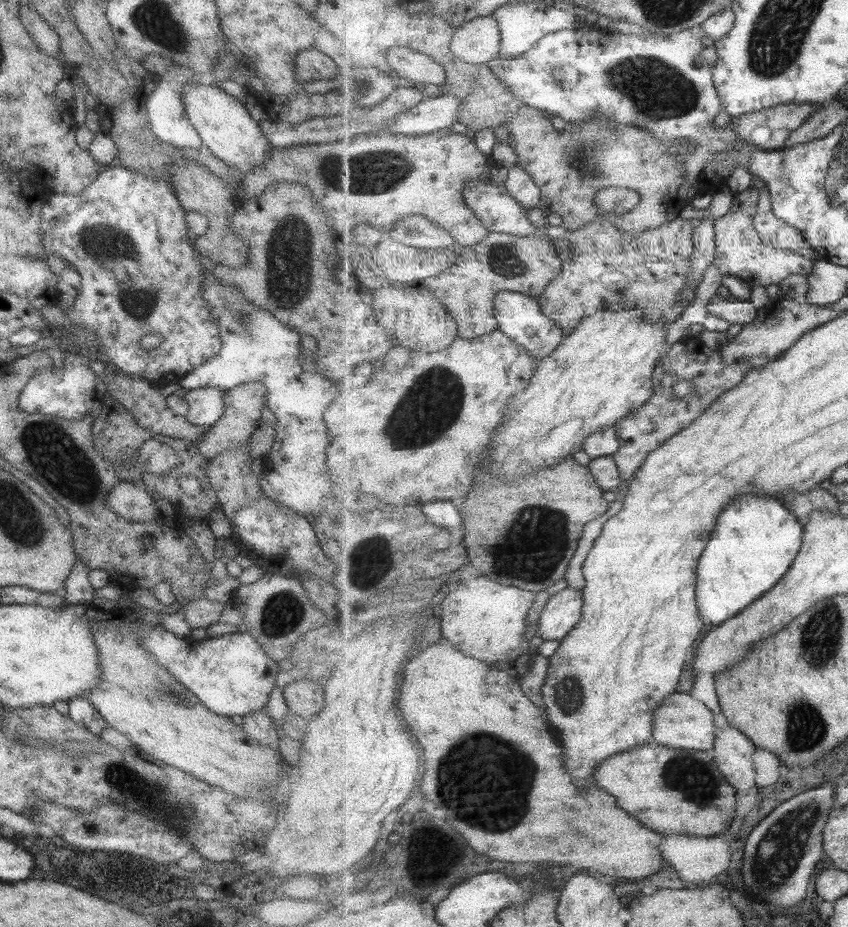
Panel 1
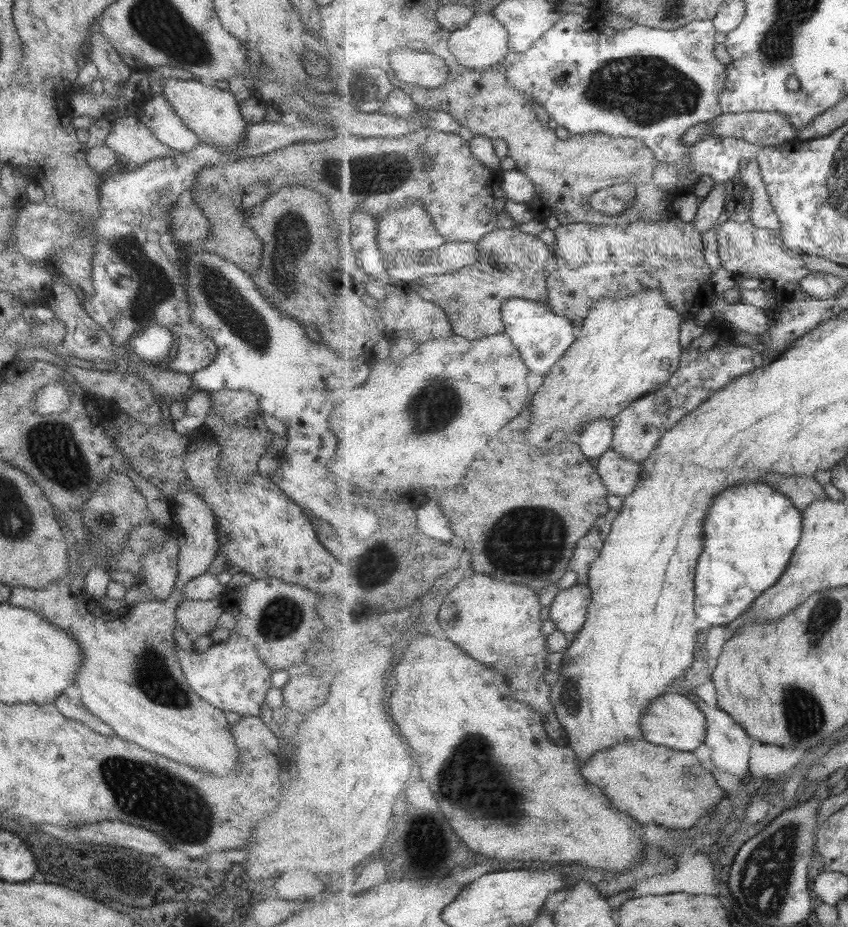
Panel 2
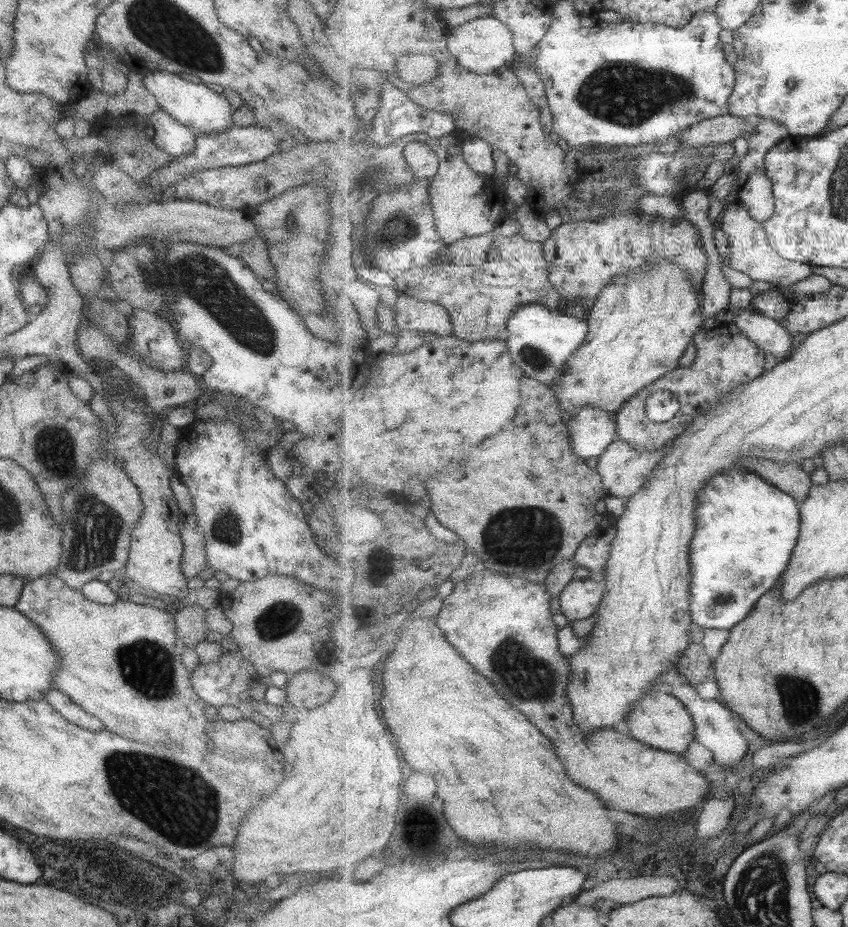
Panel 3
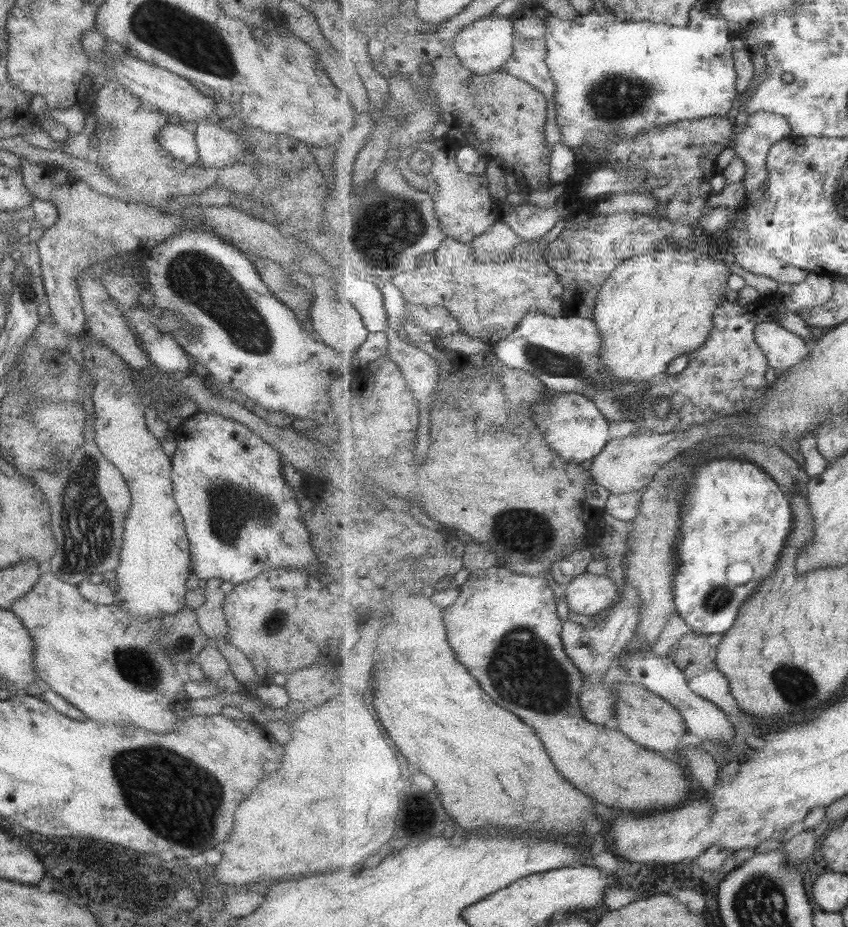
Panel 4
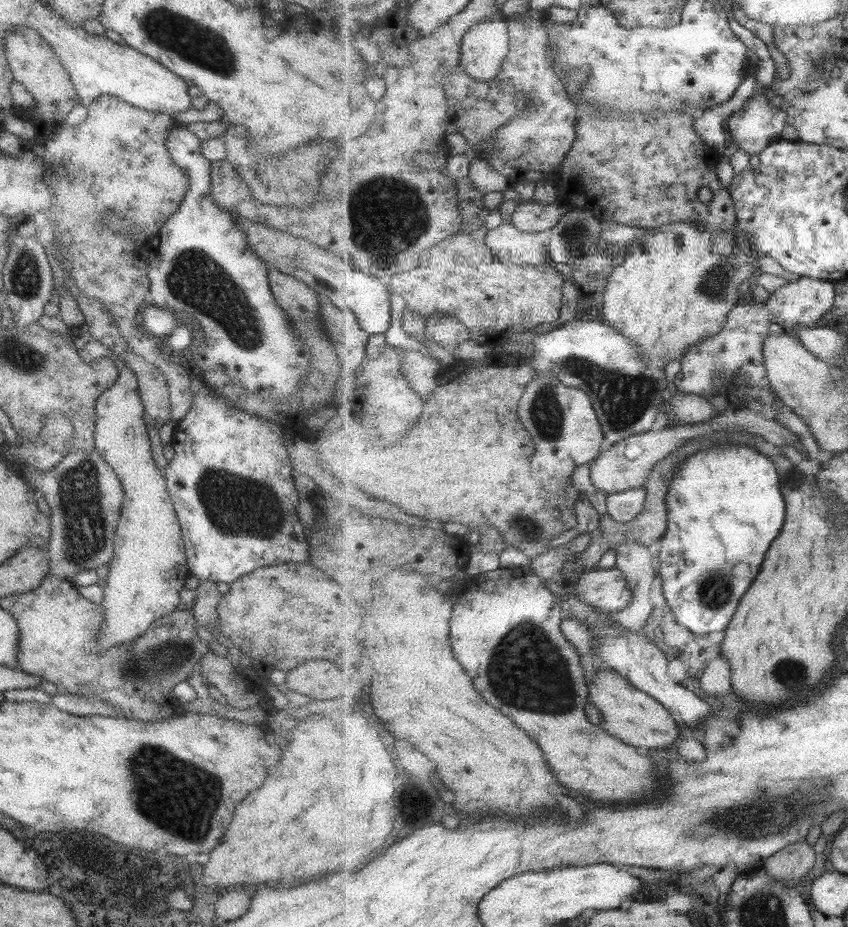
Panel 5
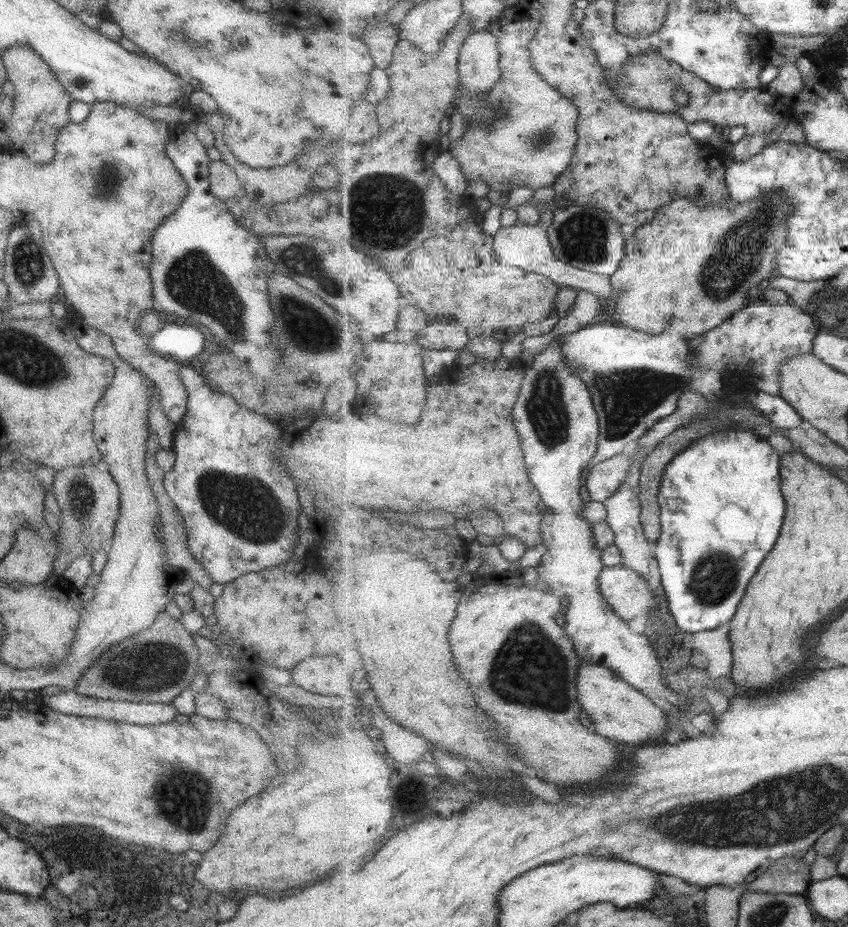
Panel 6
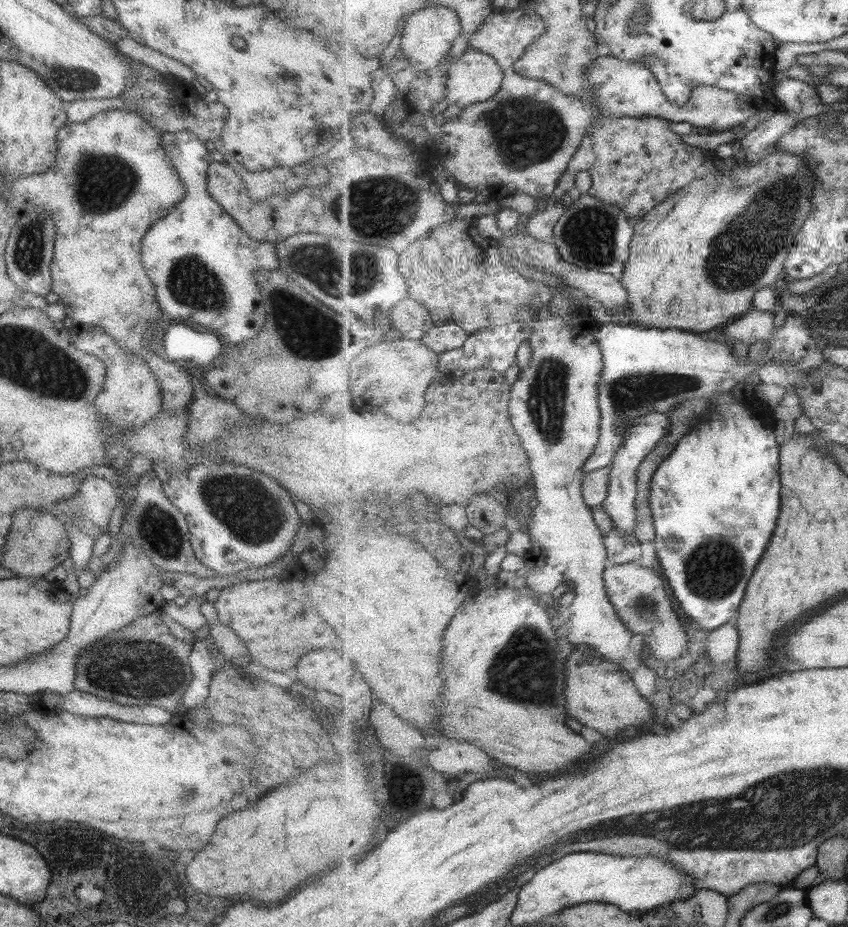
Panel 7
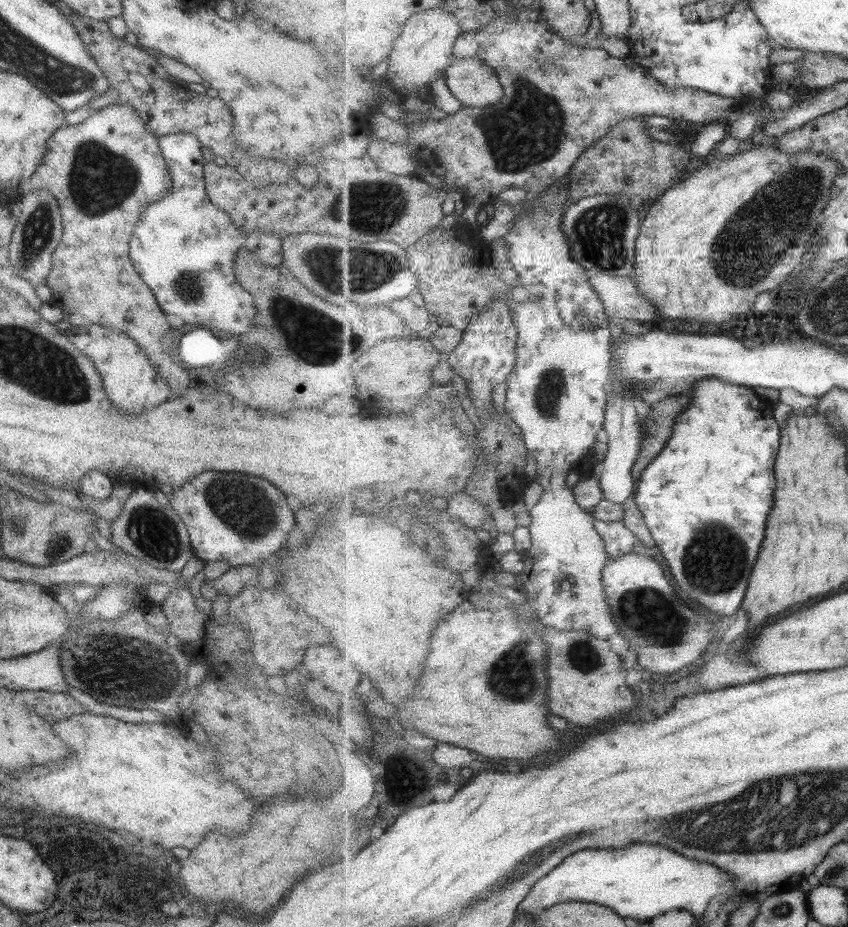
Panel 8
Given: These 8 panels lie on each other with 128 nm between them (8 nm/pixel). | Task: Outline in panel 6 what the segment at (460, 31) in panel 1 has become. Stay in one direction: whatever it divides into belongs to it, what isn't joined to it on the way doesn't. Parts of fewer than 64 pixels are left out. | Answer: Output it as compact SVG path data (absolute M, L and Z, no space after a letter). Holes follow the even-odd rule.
M488 29L471 33L462 46L459 83L464 86L464 95L489 93L502 78L499 37Z

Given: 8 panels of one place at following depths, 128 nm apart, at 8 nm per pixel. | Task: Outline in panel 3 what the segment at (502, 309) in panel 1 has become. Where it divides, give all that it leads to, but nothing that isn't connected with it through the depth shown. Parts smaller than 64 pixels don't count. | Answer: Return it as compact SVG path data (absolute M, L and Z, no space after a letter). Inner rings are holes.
M527 304L513 312L508 320L510 333L507 340L514 361L524 368L526 376L552 386L554 380L564 375L564 368L570 356L583 346L589 335L587 320L549 310L541 304Z

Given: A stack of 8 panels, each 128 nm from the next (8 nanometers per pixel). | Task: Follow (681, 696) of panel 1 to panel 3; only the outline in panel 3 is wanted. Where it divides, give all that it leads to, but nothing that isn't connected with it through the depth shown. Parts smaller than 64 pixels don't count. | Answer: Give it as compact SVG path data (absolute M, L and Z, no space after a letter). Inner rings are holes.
M658 688L651 690L644 698L634 702L631 710L626 722L629 730L633 737L645 742L647 746L683 754L689 750L691 742L696 740L696 720L685 703L673 694L665 694Z

